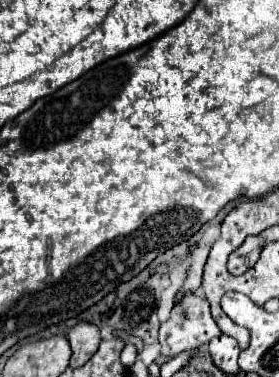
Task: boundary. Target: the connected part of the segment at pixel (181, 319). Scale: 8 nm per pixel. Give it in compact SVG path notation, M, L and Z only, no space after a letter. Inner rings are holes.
M187 294L175 304L171 318L159 328L161 356L173 358L185 350L195 350L215 336L221 336L221 330L211 318L207 300L197 294Z

